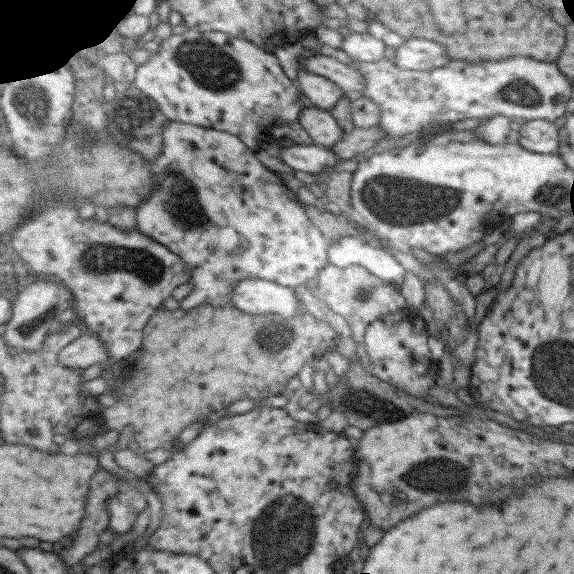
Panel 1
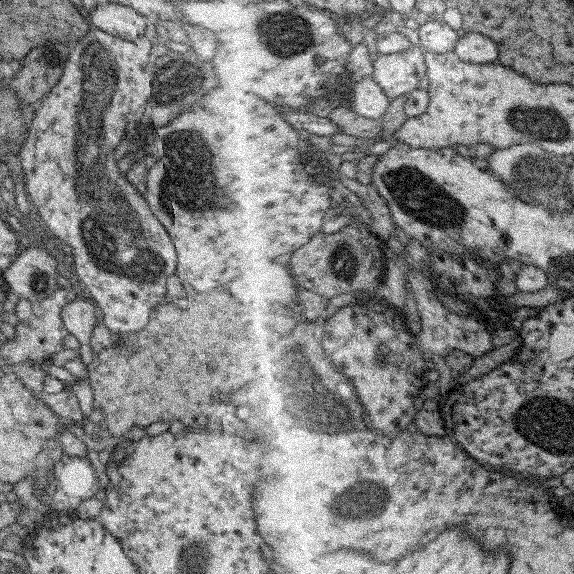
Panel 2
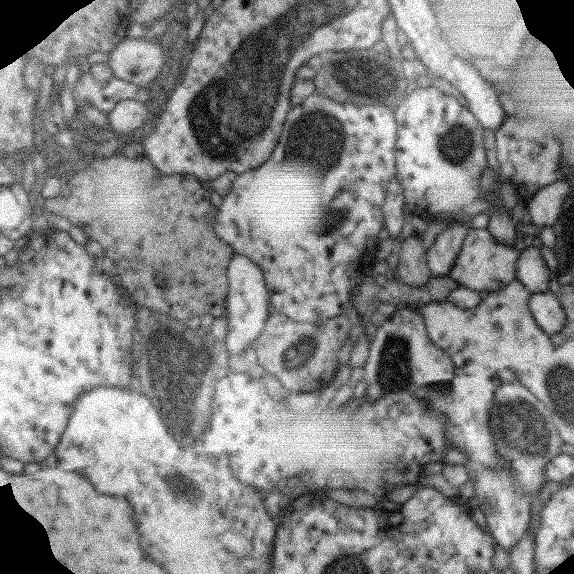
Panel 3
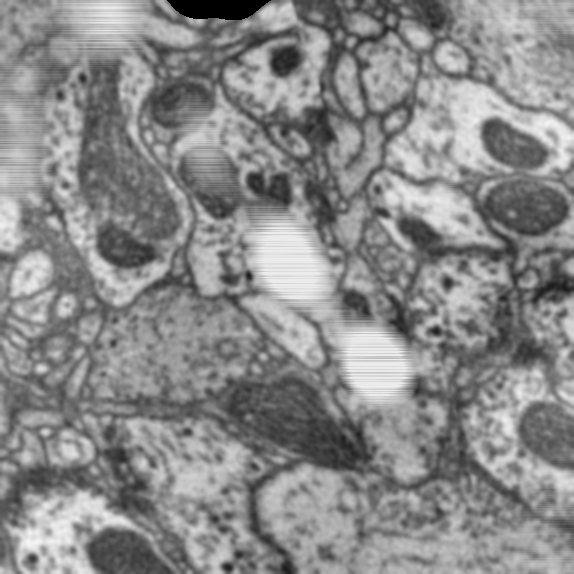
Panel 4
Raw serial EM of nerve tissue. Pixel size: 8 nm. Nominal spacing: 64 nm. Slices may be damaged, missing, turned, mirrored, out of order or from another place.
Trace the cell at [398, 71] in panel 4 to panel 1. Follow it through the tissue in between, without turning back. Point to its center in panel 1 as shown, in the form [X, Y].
[323, 93]

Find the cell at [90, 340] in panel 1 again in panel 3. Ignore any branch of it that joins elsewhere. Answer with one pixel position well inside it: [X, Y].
[126, 117]

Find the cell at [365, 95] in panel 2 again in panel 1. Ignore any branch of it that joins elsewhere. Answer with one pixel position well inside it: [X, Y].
[322, 128]

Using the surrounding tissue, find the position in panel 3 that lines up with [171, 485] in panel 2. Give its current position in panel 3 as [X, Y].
[64, 303]

